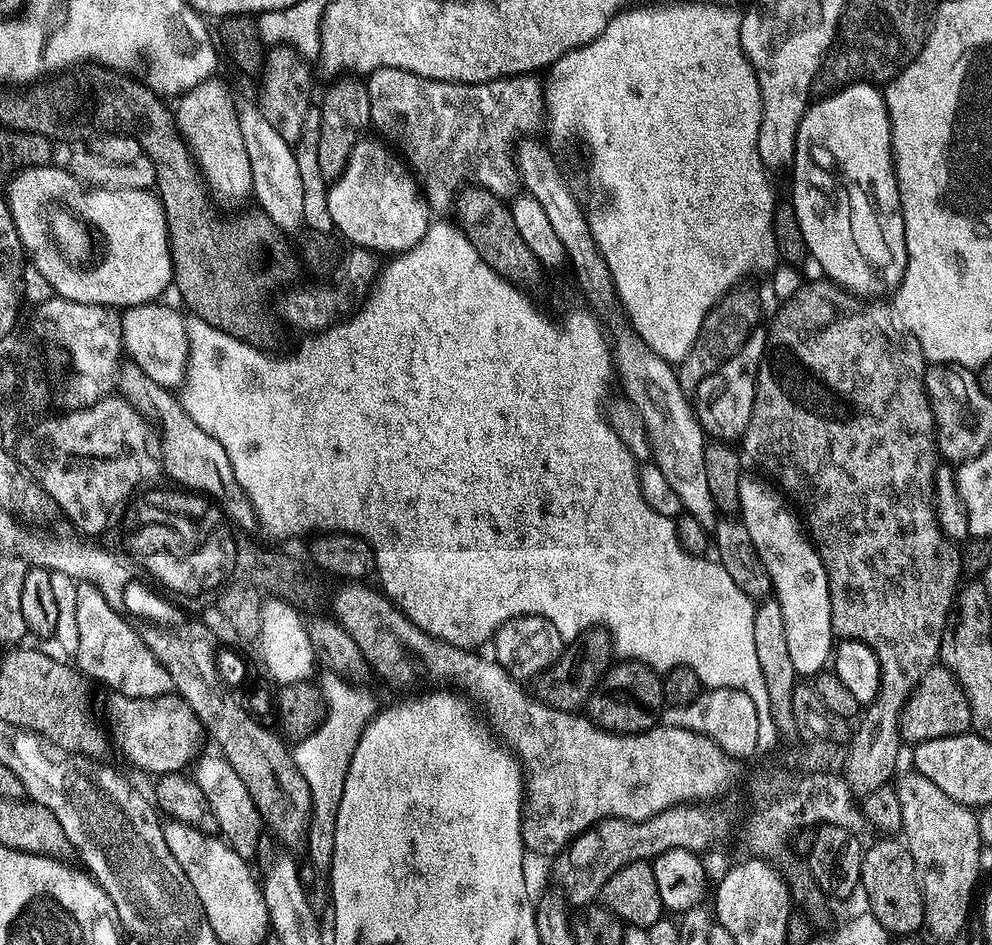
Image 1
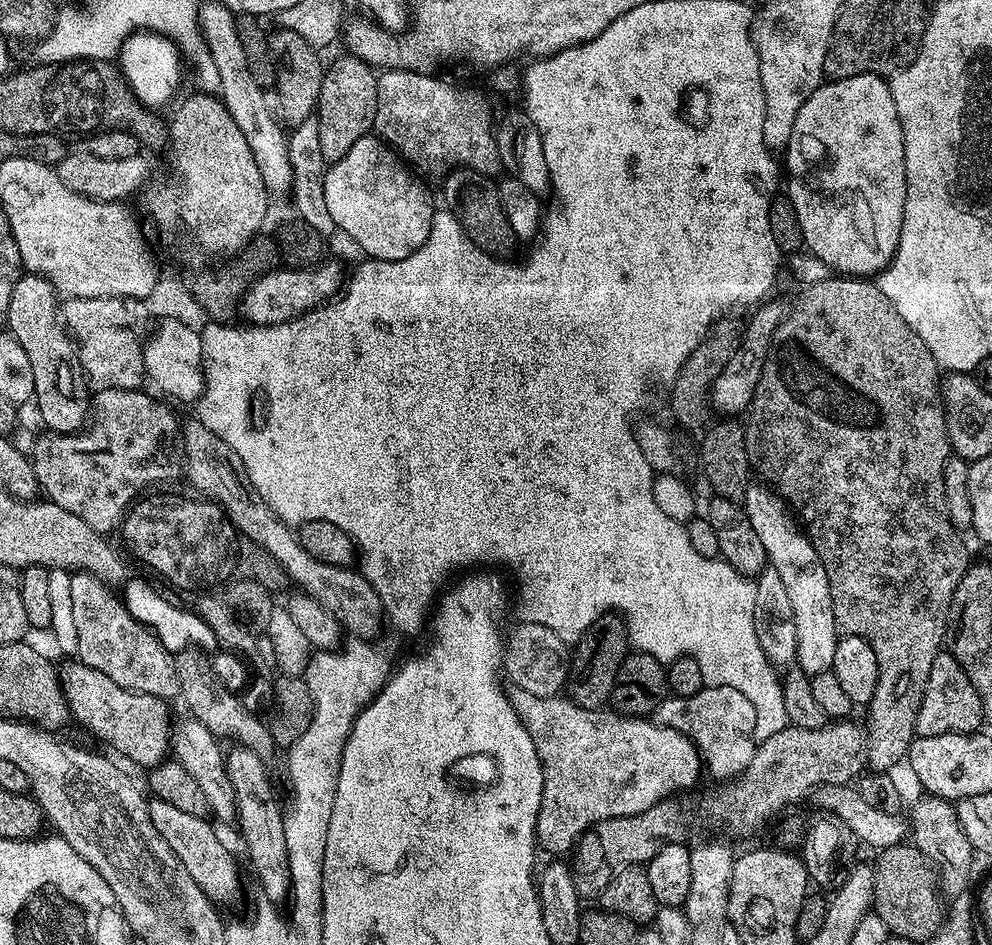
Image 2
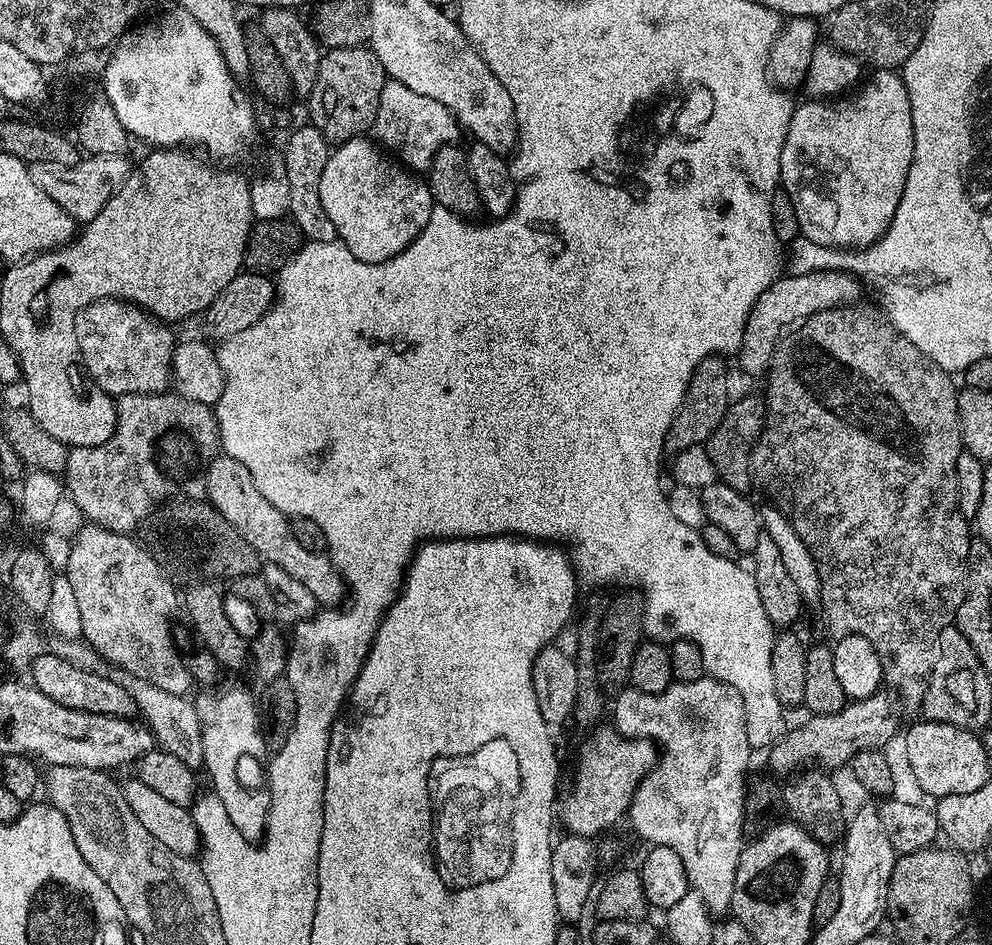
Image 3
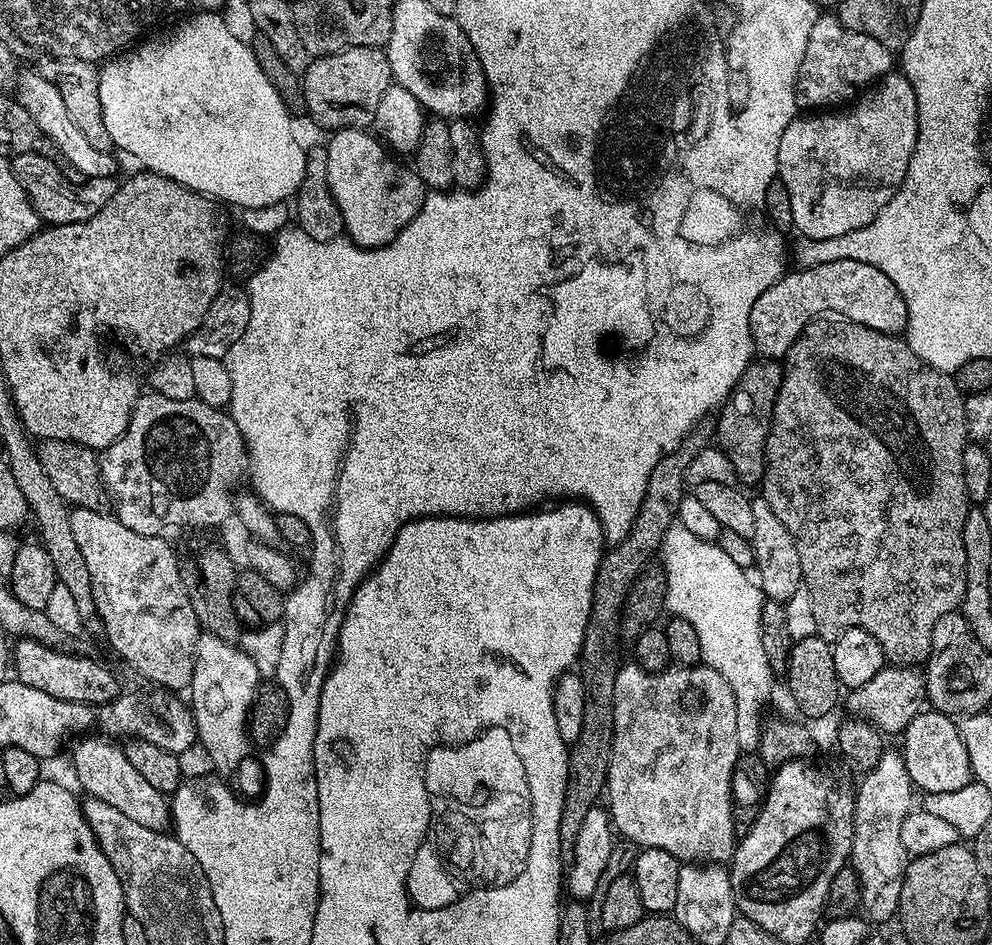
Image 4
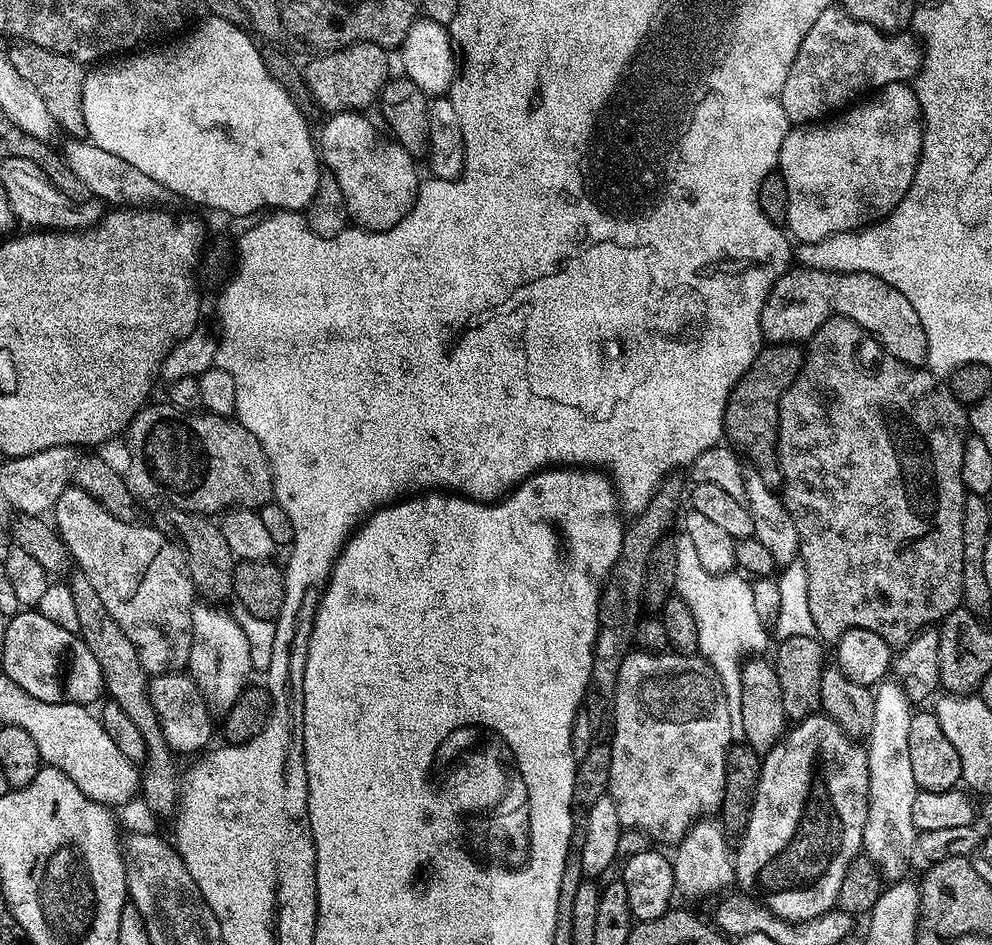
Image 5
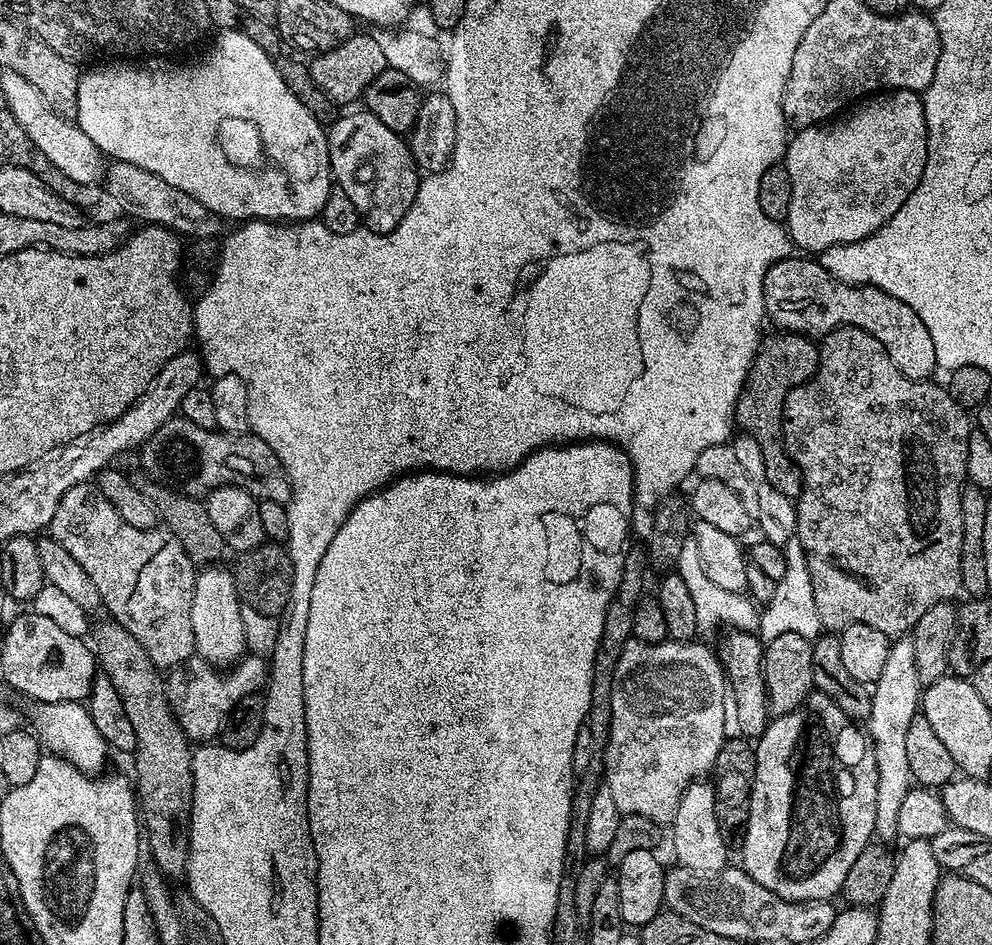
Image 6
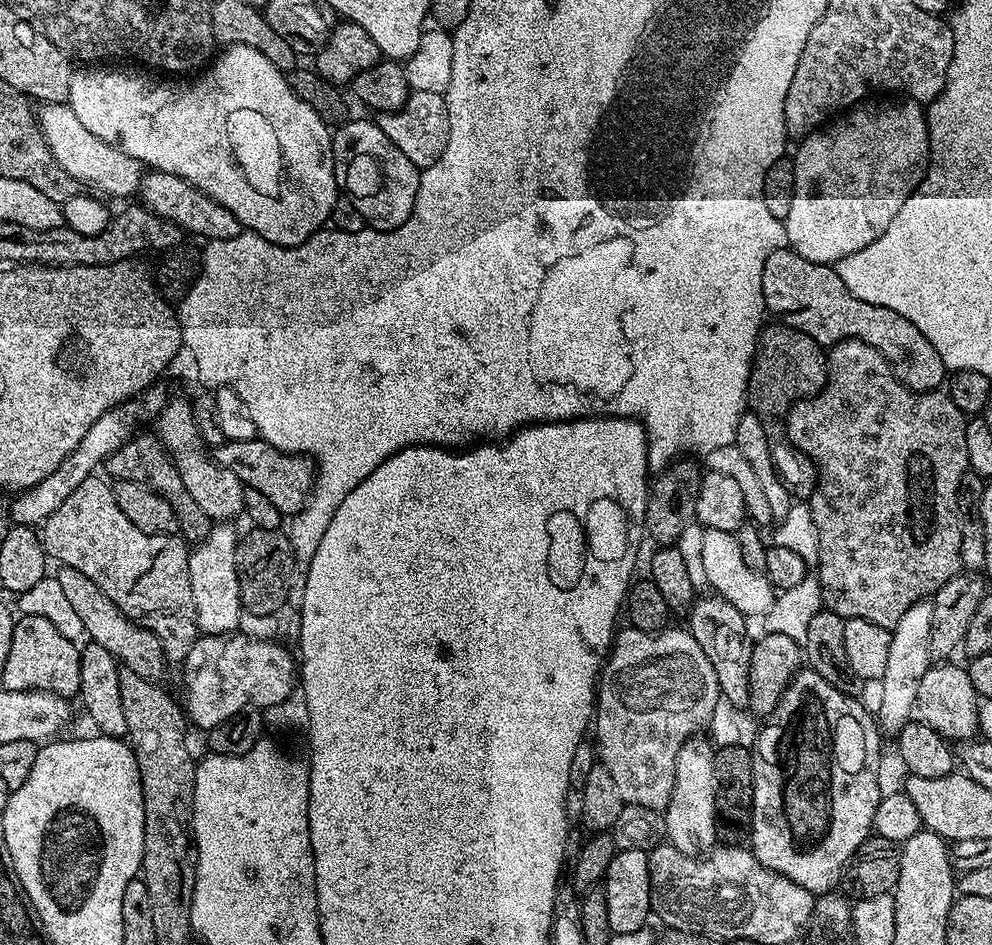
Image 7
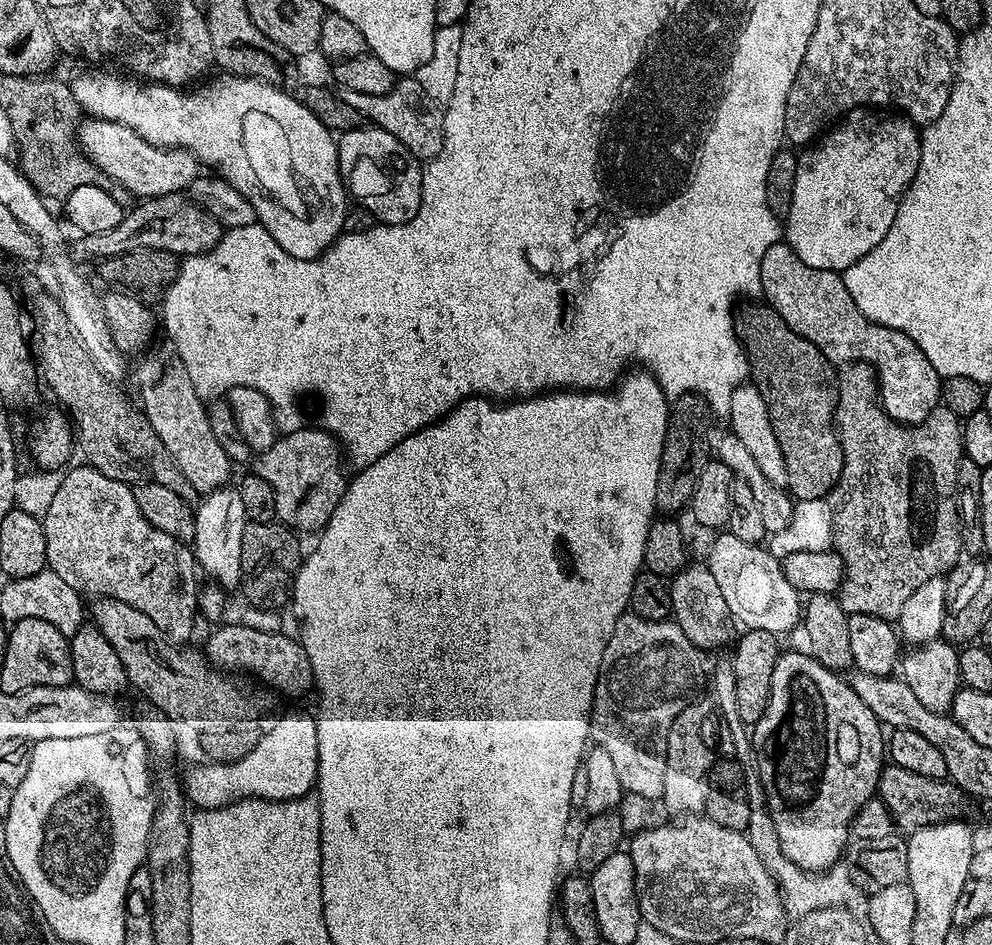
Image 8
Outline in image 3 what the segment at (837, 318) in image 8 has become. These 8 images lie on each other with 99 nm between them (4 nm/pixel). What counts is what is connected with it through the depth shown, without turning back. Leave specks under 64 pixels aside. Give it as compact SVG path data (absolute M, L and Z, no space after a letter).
M811 272L810 274L781 275L754 302L750 318L742 330L742 342L738 359L740 368L748 376L763 377L768 371L772 355L781 336L802 320L809 320L815 312L825 312L831 308L843 308L857 303L860 296L861 281L851 272Z

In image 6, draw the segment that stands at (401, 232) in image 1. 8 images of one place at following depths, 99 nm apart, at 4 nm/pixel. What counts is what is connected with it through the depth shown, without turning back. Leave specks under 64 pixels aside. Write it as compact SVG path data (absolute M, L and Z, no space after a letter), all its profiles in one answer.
M359 111L352 112L349 116L341 115L336 123L327 129L332 179L339 188L346 190L346 195L350 198L350 202L354 202L363 227L367 231L393 232L398 222L406 218L406 210L410 210L418 194L422 176L412 152L408 149L407 139L401 133L390 130L390 126L382 123L372 112Z

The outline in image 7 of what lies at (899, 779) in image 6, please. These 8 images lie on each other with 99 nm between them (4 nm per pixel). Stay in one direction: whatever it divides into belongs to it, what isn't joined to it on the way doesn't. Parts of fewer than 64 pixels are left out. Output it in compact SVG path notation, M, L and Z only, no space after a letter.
M928 602L910 606L910 610L902 614L896 627L891 629L892 641L890 642L890 655L886 662L886 674L878 681L878 688L880 688L878 724L885 733L899 733L900 729L913 719L918 698L918 682L922 674L926 674L930 661L933 659L932 651L928 649L931 629L932 606Z

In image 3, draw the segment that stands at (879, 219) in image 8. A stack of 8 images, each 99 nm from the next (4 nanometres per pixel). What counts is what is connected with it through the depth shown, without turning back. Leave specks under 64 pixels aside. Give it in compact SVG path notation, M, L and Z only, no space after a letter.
M880 70L875 73L876 77L859 89L860 96L853 100L848 98L836 98L829 102L824 98L812 98L795 109L792 113L792 121L786 134L786 142L782 146L782 158L780 159L780 184L782 191L794 202L794 210L798 214L800 223L800 235L810 238L827 248L846 248L859 250L879 240L884 231L890 226L890 222L896 213L898 202L902 198L902 190L906 186L906 178L910 170L910 162L914 158L914 122L910 114L910 94L906 94L903 75L896 70Z

